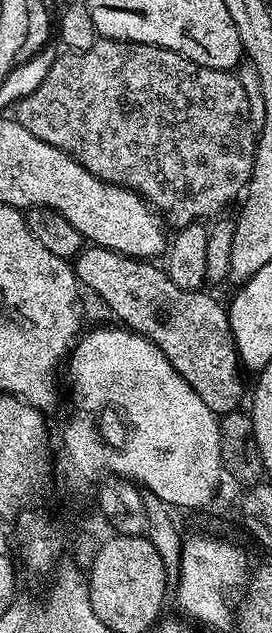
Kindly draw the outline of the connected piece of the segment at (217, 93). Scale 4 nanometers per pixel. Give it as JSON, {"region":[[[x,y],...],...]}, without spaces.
{"region":[[[100,38],[88,50],[83,52],[67,51],[65,55],[58,54],[40,86],[37,86],[36,90],[17,103],[16,119],[19,124],[24,126],[24,130],[36,134],[36,138],[40,138],[40,142],[48,142],[52,146],[64,150],[72,159],[80,162],[80,166],[84,166],[84,170],[96,174],[96,178],[100,178],[106,184],[118,184],[122,188],[131,188],[151,208],[158,209],[167,221],[174,220],[173,227],[175,229],[186,228],[192,222],[206,222],[225,213],[222,211],[234,199],[237,201],[245,193],[246,185],[249,184],[250,175],[254,169],[256,130],[250,125],[250,107],[246,91],[233,71],[200,66],[196,62],[184,58],[179,52],[173,52],[155,44],[133,44],[127,40],[103,40]]]}

